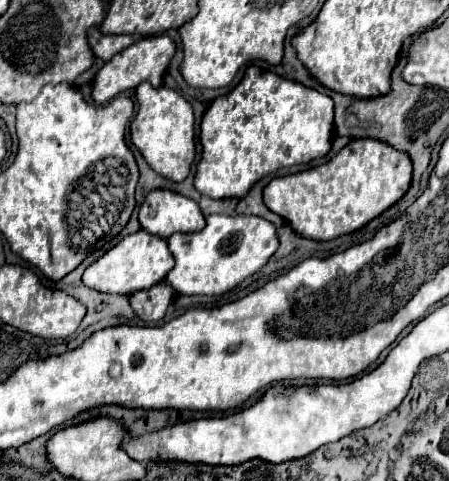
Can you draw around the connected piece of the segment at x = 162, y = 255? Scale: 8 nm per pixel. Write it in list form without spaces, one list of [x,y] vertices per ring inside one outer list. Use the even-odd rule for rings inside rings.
[[[146,231],[132,233],[124,237],[116,247],[112,247],[108,253],[104,253],[98,261],[94,261],[86,271],[82,281],[104,293],[116,293],[116,295],[130,295],[140,289],[148,289],[168,275],[168,271],[174,267],[174,257],[168,249],[168,243],[162,237],[154,237]]]

